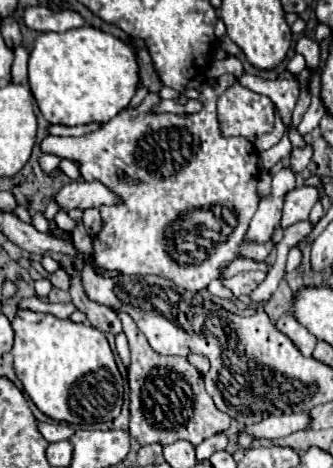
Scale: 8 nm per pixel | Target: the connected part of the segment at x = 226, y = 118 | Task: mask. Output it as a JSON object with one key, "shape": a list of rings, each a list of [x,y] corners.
{"shape":[[[235,82],[225,90],[217,104],[221,132],[225,136],[245,136],[247,140],[253,140],[257,134],[273,130],[273,109],[274,105],[267,96]]]}

